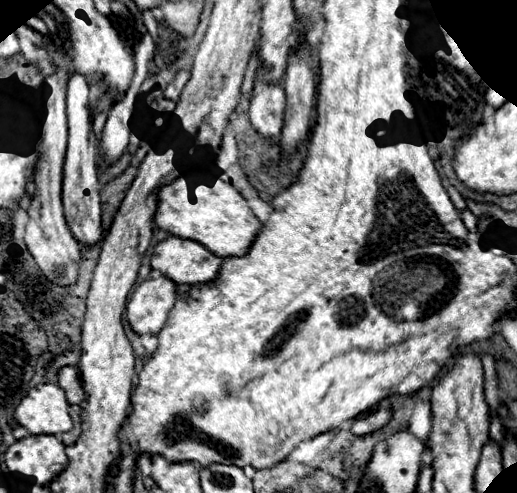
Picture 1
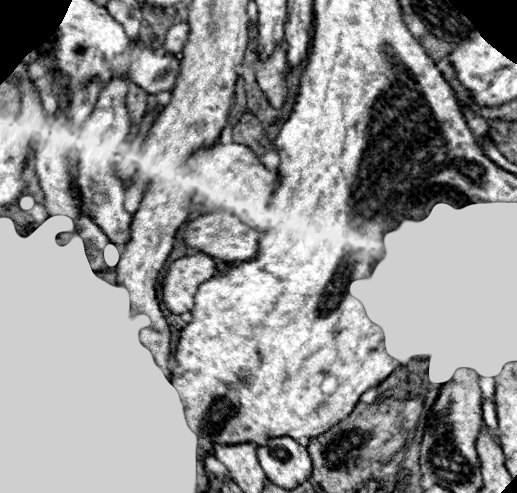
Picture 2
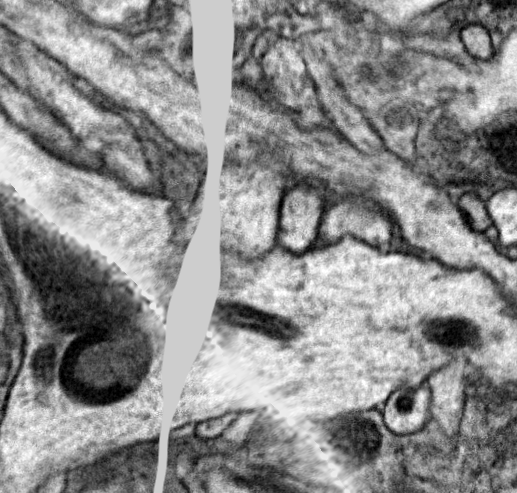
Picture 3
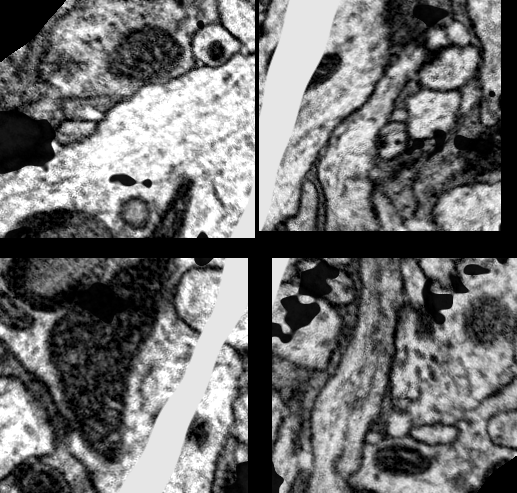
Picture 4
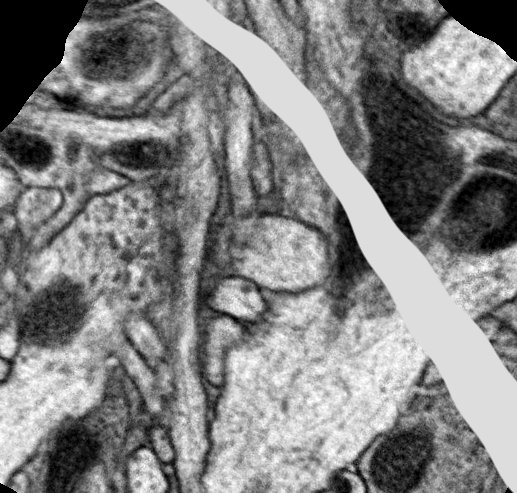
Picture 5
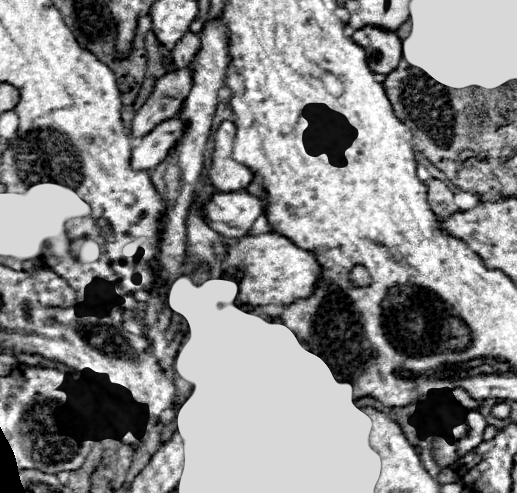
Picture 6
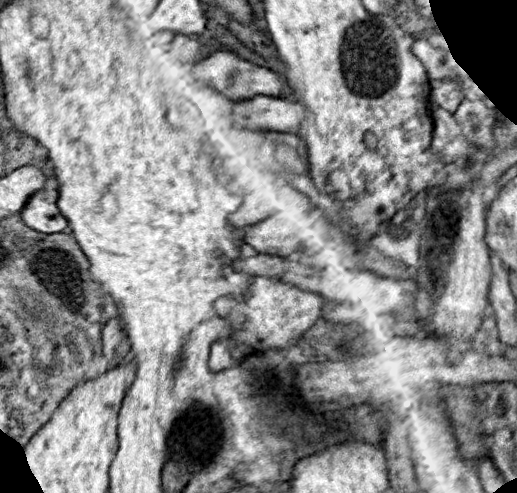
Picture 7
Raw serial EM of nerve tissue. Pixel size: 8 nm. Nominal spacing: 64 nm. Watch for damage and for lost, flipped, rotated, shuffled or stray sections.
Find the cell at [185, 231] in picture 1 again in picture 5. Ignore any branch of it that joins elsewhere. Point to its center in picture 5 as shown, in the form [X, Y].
[267, 250]

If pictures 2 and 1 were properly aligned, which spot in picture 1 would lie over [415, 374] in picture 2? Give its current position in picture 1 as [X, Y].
[350, 449]

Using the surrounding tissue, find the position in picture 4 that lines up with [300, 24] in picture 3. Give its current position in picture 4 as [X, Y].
[478, 419]

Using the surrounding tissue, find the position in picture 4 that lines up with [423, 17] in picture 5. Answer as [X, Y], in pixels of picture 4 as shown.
[23, 486]

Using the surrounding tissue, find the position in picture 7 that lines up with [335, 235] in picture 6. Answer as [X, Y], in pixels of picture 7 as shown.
[217, 306]

